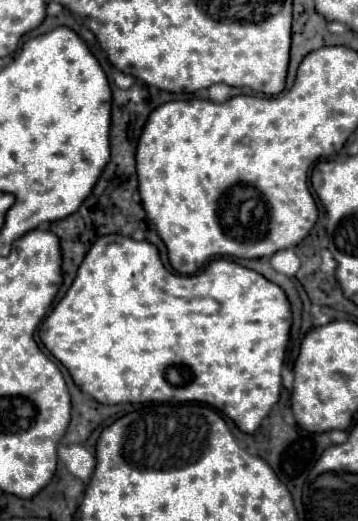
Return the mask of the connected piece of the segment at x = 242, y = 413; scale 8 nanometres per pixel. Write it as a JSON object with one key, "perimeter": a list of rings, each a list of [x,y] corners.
{"perimeter":[[[107,234],[101,236],[85,254],[75,280],[67,294],[57,302],[57,306],[51,310],[51,314],[41,322],[39,326],[39,338],[45,344],[45,348],[69,370],[73,376],[73,382],[89,396],[93,396],[101,404],[121,404],[121,402],[205,402],[217,410],[221,410],[225,416],[229,416],[235,426],[241,432],[255,432],[261,424],[261,420],[269,414],[271,406],[279,400],[281,392],[281,366],[285,356],[285,346],[289,340],[289,328],[291,328],[291,310],[285,292],[263,278],[259,272],[249,270],[245,266],[239,266],[235,262],[229,262],[225,258],[217,258],[205,266],[205,270],[191,274],[191,276],[175,276],[165,270],[161,264],[159,252],[149,242],[139,242],[129,236],[119,234]]]}

